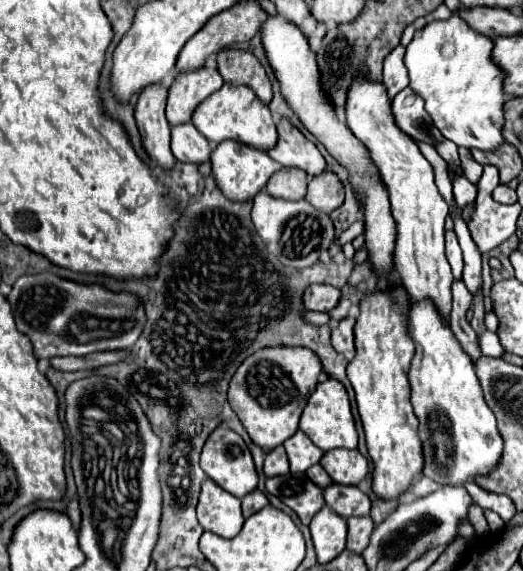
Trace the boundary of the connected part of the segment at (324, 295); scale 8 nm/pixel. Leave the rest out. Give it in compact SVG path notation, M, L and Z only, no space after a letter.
M313 285L305 291L305 307L309 311L331 311L341 299L341 291L331 285Z

